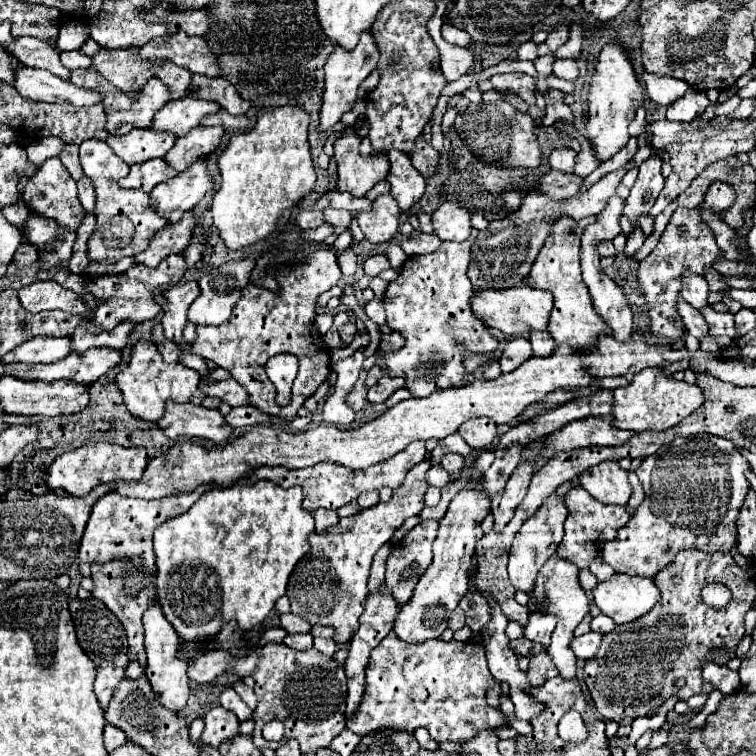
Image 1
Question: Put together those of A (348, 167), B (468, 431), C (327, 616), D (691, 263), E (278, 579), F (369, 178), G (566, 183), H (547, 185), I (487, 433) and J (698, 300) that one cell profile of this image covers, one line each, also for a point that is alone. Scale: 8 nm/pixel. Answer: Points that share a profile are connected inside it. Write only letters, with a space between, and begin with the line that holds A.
A F
B I
C
D
E
G H
J

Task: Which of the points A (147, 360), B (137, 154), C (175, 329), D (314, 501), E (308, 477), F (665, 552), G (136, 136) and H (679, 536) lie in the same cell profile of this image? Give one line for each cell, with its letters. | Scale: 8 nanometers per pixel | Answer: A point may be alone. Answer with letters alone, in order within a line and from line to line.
A
B G
C
D E
F H

